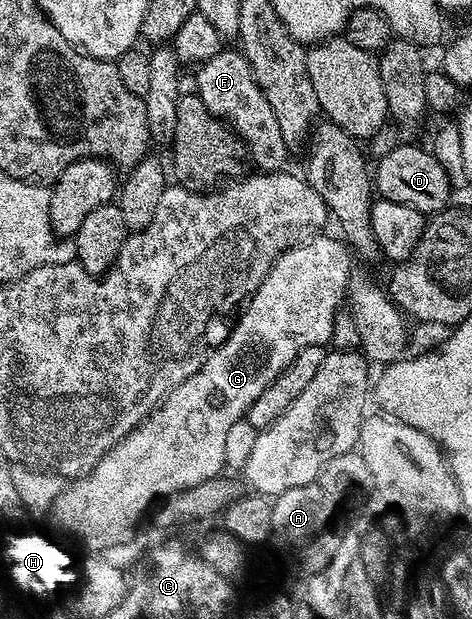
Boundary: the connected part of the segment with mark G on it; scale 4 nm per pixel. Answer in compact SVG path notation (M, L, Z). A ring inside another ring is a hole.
M318 234L314 236L313 239L308 240L308 242L306 242L305 244L300 244L299 246L295 246L294 248L288 248L288 250L286 250L286 252L283 253L282 256L277 261L275 261L275 263L273 263L273 265L271 266L271 270L268 272L268 274L265 275L265 277L263 278L263 282L258 288L256 288L256 290L253 292L253 295L250 296L249 299L245 301L243 307L240 309L239 315L236 317L236 319L232 321L231 327L229 329L229 334L228 336L225 337L225 341L223 341L222 344L216 345L216 347L214 347L212 351L210 351L208 355L206 355L205 362L204 364L202 364L198 372L196 372L195 374L191 374L191 378L187 378L179 386L175 386L172 390L170 390L169 395L166 396L165 399L162 400L161 403L158 404L157 407L154 408L153 411L150 412L149 415L146 416L144 420L142 420L140 426L138 426L138 428L136 428L135 430L131 430L129 433L127 433L125 437L123 437L123 439L121 439L121 441L119 441L118 444L116 444L115 447L111 449L108 452L108 454L106 454L106 456L103 457L102 460L99 461L92 470L90 470L89 473L87 473L87 475L76 477L76 479L74 479L72 482L66 483L69 484L66 486L66 488L64 485L64 487L62 487L60 491L58 491L57 497L54 498L53 500L51 517L53 516L54 522L57 523L58 526L61 527L62 530L65 531L67 535L78 536L78 538L81 539L82 542L85 543L87 547L94 548L94 550L97 551L94 553L97 554L104 553L106 548L115 546L119 542L127 542L128 540L131 539L133 533L138 531L140 524L137 523L139 523L140 520L144 518L145 511L147 511L149 507L150 507L149 508L150 511L150 509L152 509L154 505L164 500L165 497L173 496L175 493L182 492L183 490L187 490L191 486L199 486L199 482L207 482L207 478L215 478L216 476L222 475L223 469L226 467L225 459L223 458L223 445L225 443L225 439L227 438L227 434L229 433L229 431L231 431L231 426L235 422L239 422L240 420L246 419L247 413L249 411L249 407L251 406L251 402L255 402L255 398L259 398L259 394L263 394L263 390L267 390L267 386L271 386L271 382L275 382L275 378L279 378L279 374L283 374L283 370L287 370L287 366L291 366L291 362L295 359L295 357L297 357L297 355L299 354L299 350L301 348L306 348L307 346L325 346L328 345L330 341L332 341L333 339L333 323L335 322L335 314L342 307L343 301L346 299L347 293L349 291L349 281L351 279L351 271L349 272L349 267L352 266L353 264L352 258L354 259L354 257L351 255L350 249L346 247L346 245L342 243L342 241L338 239L336 235L334 235L335 237L325 236L325 235L326 234Z

